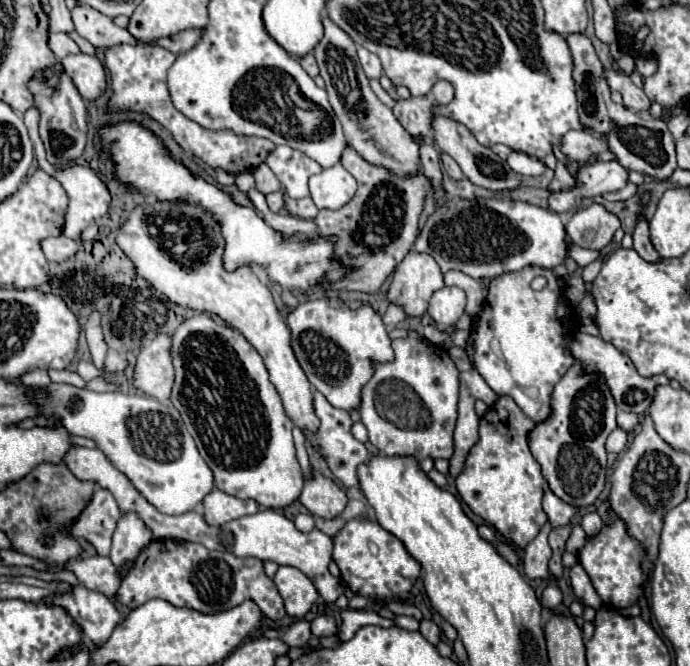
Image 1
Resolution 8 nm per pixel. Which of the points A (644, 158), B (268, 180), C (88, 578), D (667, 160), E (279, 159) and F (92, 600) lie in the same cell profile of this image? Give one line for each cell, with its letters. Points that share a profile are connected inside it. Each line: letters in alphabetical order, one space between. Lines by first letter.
A D
B
C
E
F

